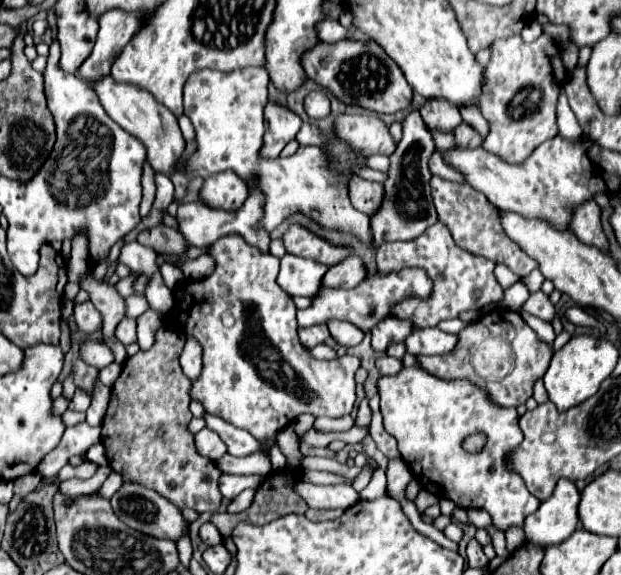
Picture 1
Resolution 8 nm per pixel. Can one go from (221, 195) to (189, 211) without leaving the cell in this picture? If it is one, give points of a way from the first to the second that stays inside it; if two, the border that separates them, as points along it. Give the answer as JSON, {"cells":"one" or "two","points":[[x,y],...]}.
{"cells":"two","points":[[197,199],[200,200],[206,207],[209,208],[226,210],[227,212],[237,211],[244,206],[245,200],[248,198],[248,189],[250,187]]}

